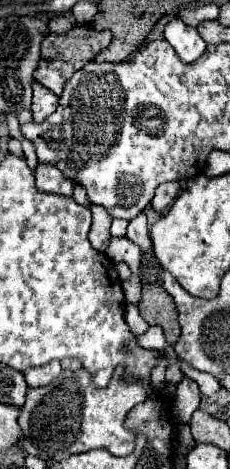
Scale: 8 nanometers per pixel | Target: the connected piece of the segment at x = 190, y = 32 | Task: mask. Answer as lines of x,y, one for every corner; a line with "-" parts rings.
172,18
166,24
164,38
170,42
170,46
184,62
196,62
206,50
206,42
200,38
196,28
184,24
180,18

